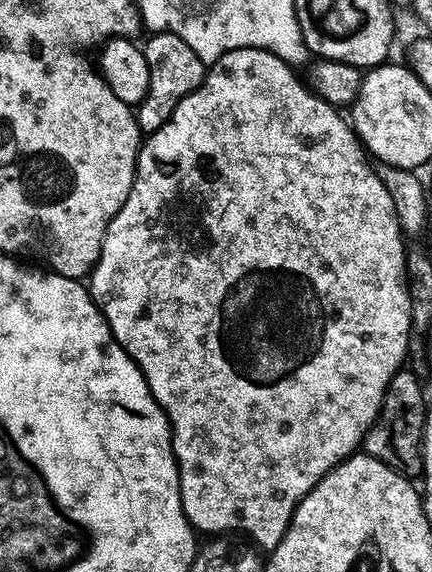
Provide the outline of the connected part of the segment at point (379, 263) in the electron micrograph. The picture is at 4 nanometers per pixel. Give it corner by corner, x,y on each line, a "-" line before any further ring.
240,48
220,56
206,71
206,79
198,85
197,90
193,90
172,112
169,122
165,122
155,134
149,135
143,141
138,151
138,167
134,173
134,183
132,192
128,192
128,200
124,200
124,208
116,212
116,216
108,224
108,232
104,236
102,245
102,254
98,257
98,262
94,269
88,275
88,289
91,298
98,306
98,311
106,318
106,323
110,326
110,333
114,335
115,340
128,352
128,356
140,368
152,396
160,404
162,411
166,413
166,419
170,422
172,437
174,439
174,458
178,461
178,479
180,480
180,492
182,493
182,507
186,513
186,518
195,531
202,530
206,536
226,536
233,530
239,530
242,534
247,534
262,552
269,552
280,544
284,532
294,515
294,509
312,492
312,488
318,483
318,480
327,474
332,467
349,458
363,445
366,433
370,430
370,425
376,420
378,410
382,406
382,397
386,395
388,384
397,370
403,369
407,361
410,348
410,339
412,331
410,328
410,297
406,291
406,248
407,243
402,242
404,231
402,223
396,216
396,208
392,204
392,196
388,196
388,191
384,189
384,184
380,184
380,176
376,176
374,166
366,163
368,159
367,151
362,142
359,141
357,134
354,133
351,123
341,118
339,111
331,106
329,102
318,97
317,93
309,85
306,86
297,78
295,67
290,66
280,56
276,56
267,50
257,50
256,48

